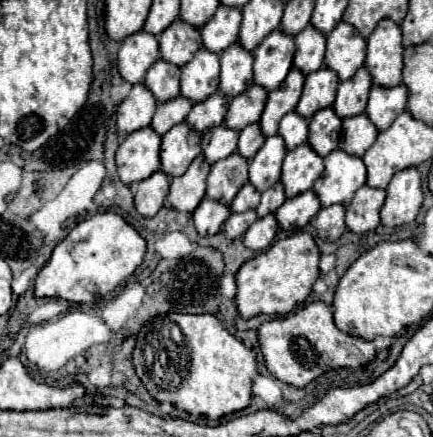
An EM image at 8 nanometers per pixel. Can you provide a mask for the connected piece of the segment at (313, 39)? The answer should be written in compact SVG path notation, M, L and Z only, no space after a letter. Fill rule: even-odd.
M311 24L305 26L305 30L301 30L295 36L295 60L293 66L299 68L305 76L319 70L323 66L323 58L325 58L325 36L315 30Z

